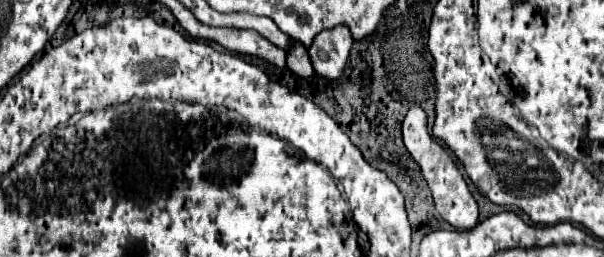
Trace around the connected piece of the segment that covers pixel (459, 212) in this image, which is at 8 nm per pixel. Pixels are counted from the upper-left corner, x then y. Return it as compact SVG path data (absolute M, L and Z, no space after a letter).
M414 105L406 113L404 123L402 123L402 135L404 135L404 145L406 145L408 153L420 165L422 175L428 181L428 187L432 191L438 213L456 229L472 229L478 223L478 203L472 197L462 173L460 173L460 169L458 169L458 165L456 165L456 161L452 157L452 153L430 135L430 131L428 131L428 115L426 115L424 109Z

